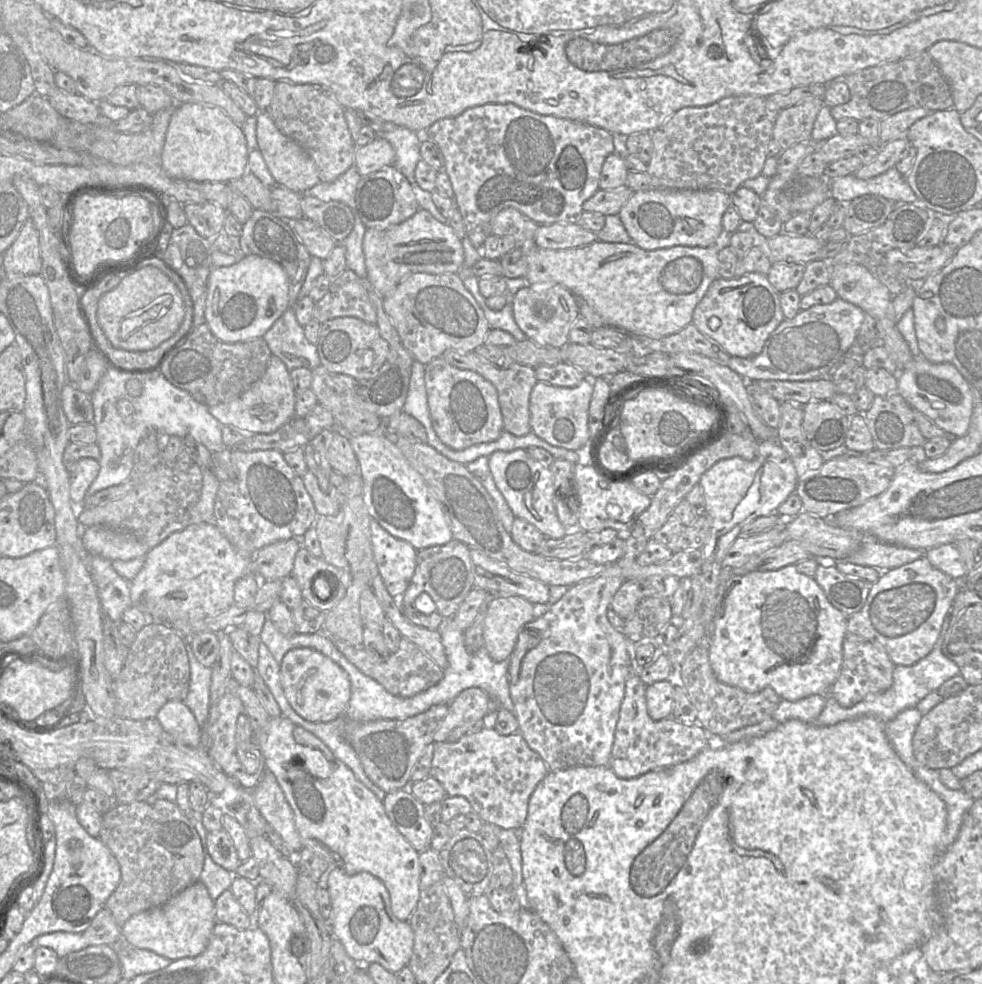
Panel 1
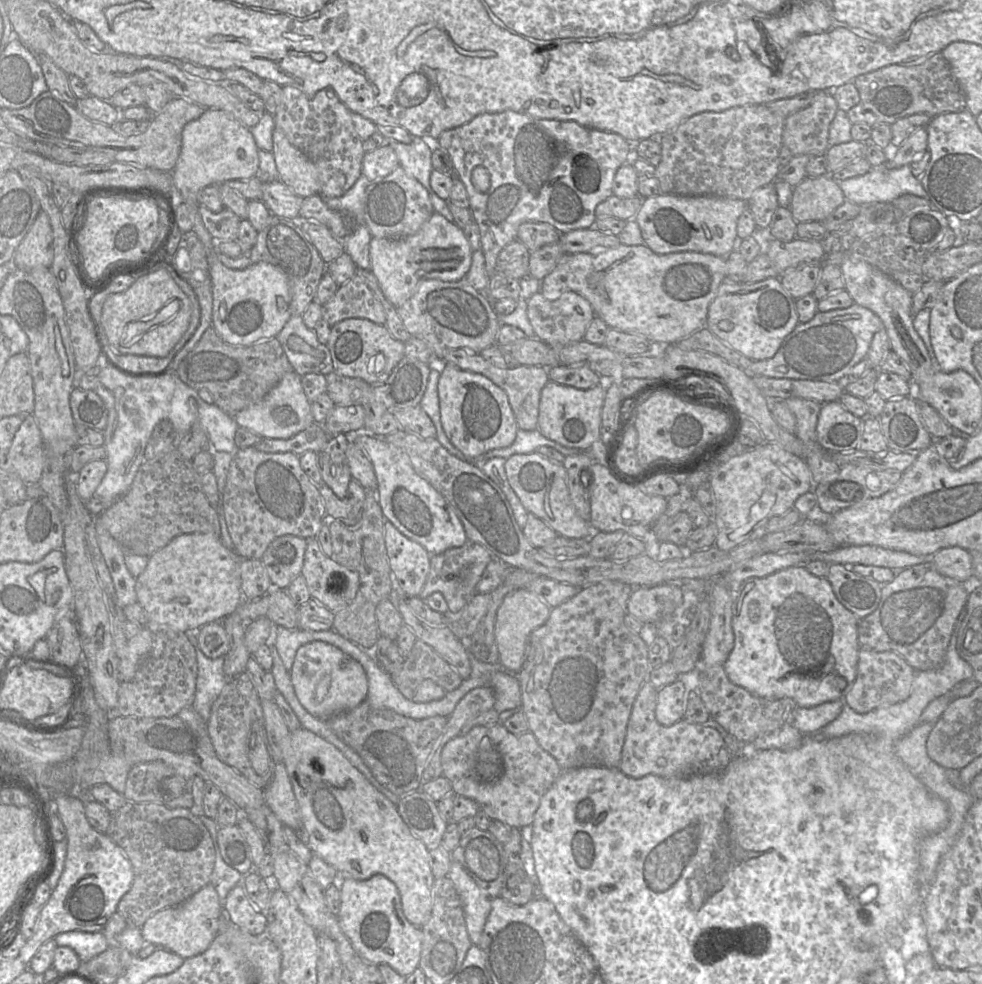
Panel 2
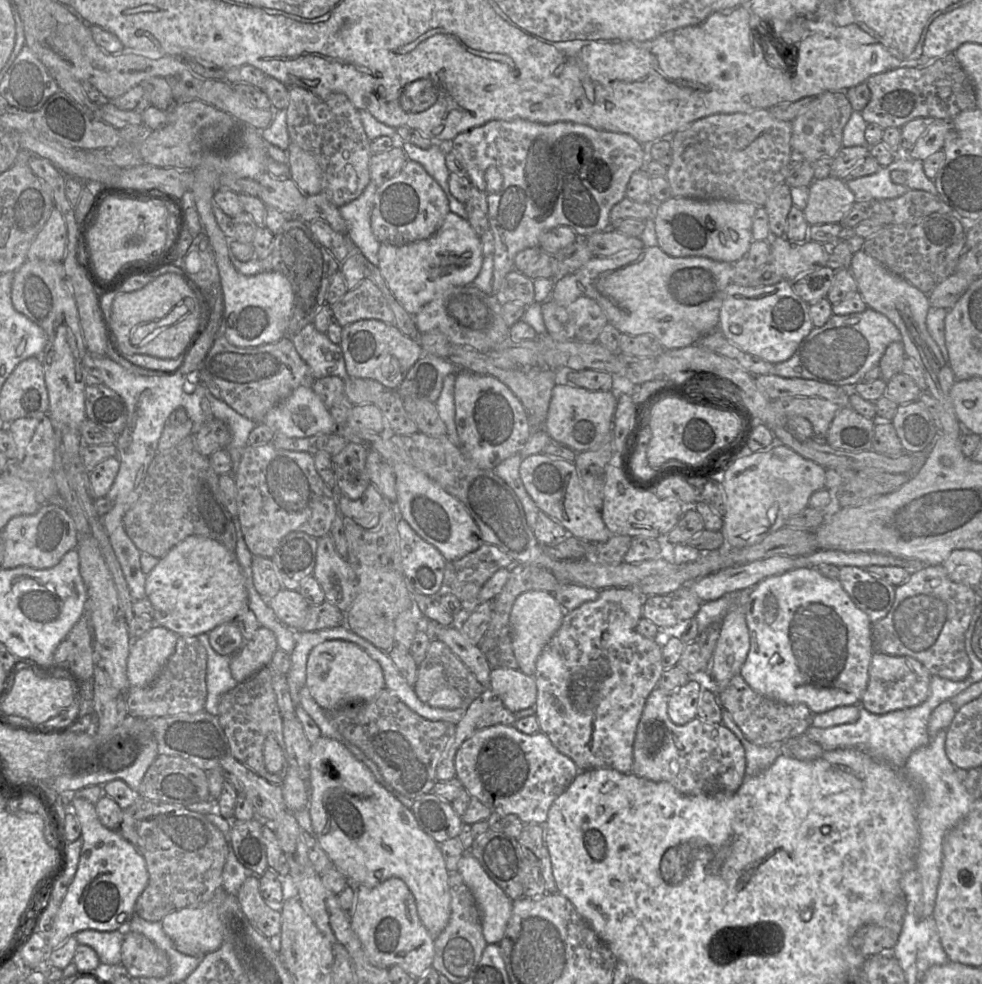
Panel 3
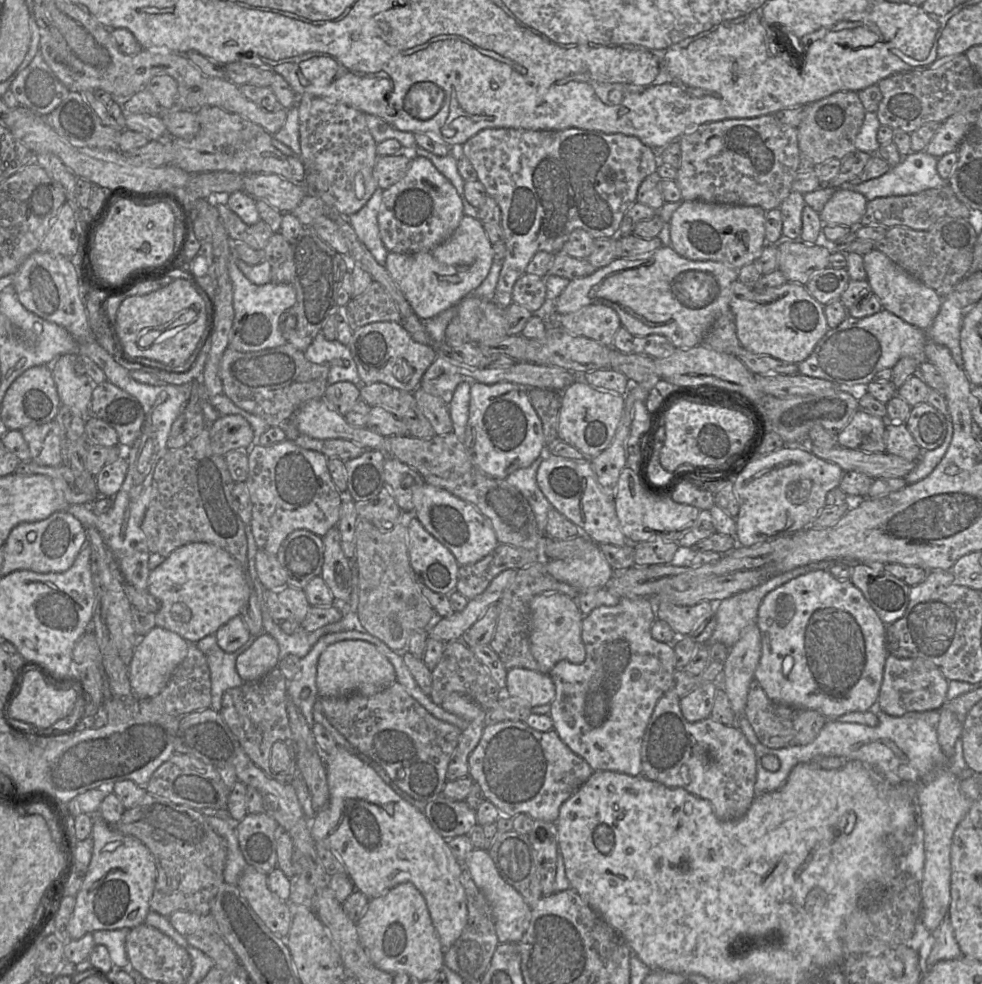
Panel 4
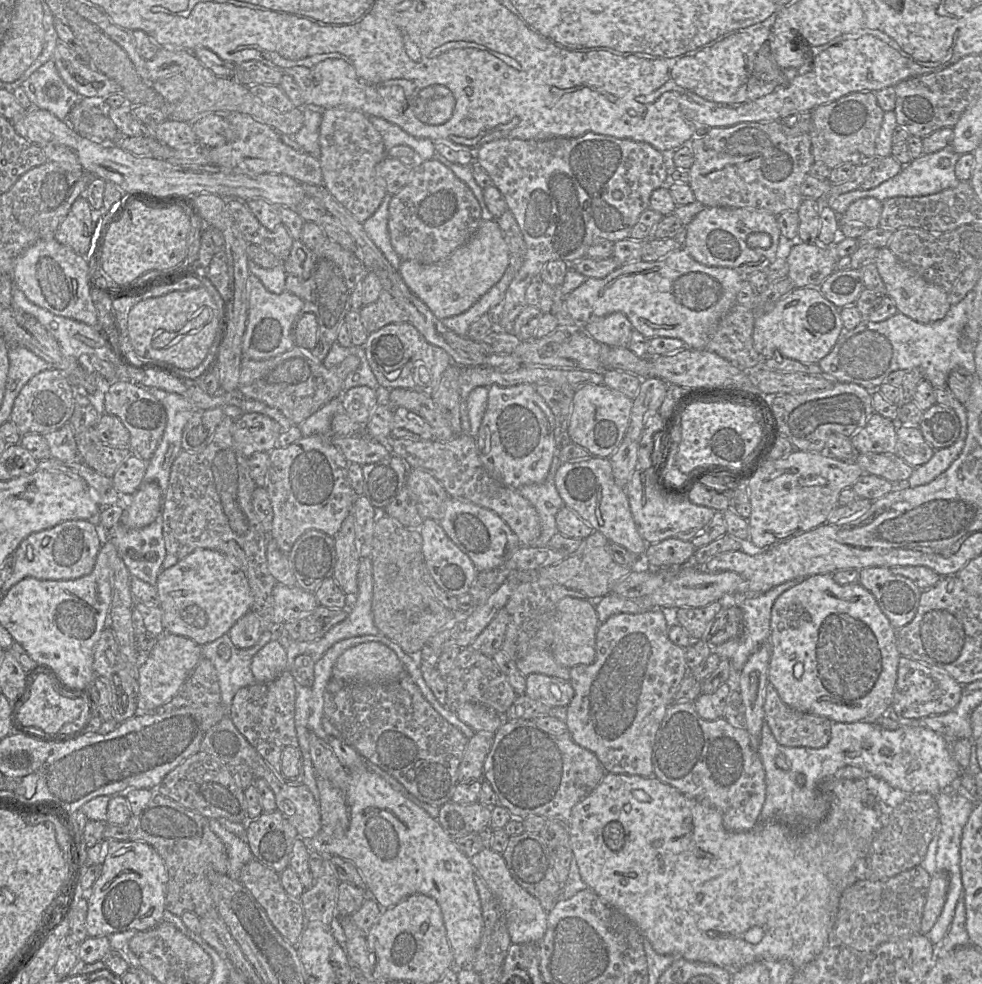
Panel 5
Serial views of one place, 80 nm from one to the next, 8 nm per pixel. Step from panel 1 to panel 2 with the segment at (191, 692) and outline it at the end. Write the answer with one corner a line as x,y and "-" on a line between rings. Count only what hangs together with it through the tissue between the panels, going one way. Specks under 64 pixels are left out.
185,631
185,634
192,645
195,646
197,653
198,674
192,708
206,722
210,717
213,704
228,681
224,673
224,657
217,659
206,657
198,649
194,631

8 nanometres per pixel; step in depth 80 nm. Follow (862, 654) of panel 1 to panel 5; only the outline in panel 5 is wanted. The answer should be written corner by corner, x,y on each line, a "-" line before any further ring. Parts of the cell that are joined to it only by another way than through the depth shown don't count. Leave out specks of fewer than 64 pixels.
901,656
897,669
891,713
896,718
905,719
940,715
953,710
958,705
964,692
964,686
947,673
933,665

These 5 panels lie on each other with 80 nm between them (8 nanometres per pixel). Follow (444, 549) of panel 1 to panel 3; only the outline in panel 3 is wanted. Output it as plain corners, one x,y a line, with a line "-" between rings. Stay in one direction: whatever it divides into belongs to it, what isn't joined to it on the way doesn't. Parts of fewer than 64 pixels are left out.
482,544
477,550
464,557
448,561
445,570
443,584
440,592
435,595
452,594
458,598
462,609
469,610
475,603
482,586
498,570
510,569
516,563
506,553
494,545

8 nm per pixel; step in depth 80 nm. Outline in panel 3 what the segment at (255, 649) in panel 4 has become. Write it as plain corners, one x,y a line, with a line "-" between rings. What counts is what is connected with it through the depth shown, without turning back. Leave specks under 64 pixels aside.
260,626
244,647
234,654
230,664
233,678
238,683
251,678
270,663
277,649
275,635

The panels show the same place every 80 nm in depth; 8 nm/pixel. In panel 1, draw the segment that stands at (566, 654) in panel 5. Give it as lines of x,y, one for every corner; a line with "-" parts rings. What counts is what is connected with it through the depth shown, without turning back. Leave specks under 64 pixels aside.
515,595
495,596
484,611
483,638
485,650
495,661
509,660
523,627
546,612
549,604
540,606

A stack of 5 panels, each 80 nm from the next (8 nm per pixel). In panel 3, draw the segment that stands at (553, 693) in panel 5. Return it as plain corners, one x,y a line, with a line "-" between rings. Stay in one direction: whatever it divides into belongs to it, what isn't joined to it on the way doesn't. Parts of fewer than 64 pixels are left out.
493,667
488,675
487,687
496,693
503,705
512,712
533,707
537,700
534,676
519,669

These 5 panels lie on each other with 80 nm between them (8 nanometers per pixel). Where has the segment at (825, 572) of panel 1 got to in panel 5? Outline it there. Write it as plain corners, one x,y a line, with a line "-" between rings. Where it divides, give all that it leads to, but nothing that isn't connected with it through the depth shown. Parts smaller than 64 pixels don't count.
869,567
859,570
858,583
874,596
895,630
914,618
923,590
910,579
886,567

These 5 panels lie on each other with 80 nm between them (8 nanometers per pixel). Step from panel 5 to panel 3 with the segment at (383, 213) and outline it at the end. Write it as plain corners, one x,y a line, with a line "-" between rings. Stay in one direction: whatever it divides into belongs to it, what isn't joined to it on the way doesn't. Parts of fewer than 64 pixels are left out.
370,181
358,198
338,209
347,225
346,237
360,249
372,264
377,266
381,242
371,228
371,211
376,189
377,185

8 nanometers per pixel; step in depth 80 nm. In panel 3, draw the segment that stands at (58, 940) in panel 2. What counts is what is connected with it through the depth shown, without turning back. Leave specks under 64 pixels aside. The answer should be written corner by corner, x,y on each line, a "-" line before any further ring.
84,930
73,937
79,945
86,945
94,949
103,965
121,964
121,947
124,931
101,932

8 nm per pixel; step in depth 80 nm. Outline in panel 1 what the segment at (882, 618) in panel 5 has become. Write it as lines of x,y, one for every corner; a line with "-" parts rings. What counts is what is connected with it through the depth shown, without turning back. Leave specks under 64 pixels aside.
795,565
774,571
732,575
725,587
720,588
719,614
710,627
707,640
711,668
720,682
749,693
770,688
789,701
815,694
829,695
842,666
847,618
828,601
815,579
801,574

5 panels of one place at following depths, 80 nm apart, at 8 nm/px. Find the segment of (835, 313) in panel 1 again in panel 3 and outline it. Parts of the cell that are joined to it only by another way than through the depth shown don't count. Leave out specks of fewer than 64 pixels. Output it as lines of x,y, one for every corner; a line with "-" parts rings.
871,308
859,313
833,314
823,326
811,330
789,359
774,365
773,375
815,380
838,386
857,384
863,380
869,370
878,365
886,348
891,343
900,341
901,334
898,328
885,315

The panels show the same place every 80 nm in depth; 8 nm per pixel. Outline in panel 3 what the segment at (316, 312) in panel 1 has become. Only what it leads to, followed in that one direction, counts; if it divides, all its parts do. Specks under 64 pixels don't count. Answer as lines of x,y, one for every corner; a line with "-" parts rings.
367,278
348,290
330,308
333,320
342,327
360,320
373,319
388,324
393,324
395,320
383,293

